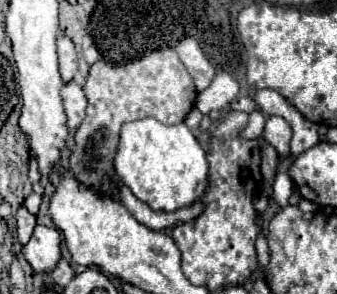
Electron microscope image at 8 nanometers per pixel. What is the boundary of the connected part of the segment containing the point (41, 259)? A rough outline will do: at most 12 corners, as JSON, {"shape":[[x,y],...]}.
{"shape":[[36,225],[22,247],[38,273],[48,273],[60,259],[60,235]]}

